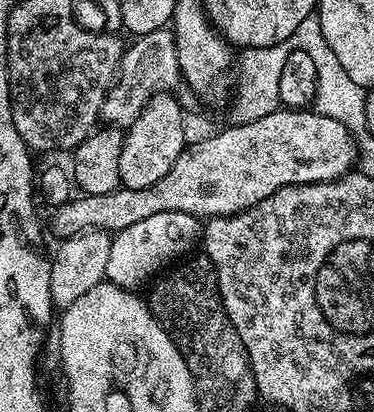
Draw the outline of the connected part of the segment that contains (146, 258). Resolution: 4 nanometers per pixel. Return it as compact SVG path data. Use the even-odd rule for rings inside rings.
M159 211L159 215L151 215L139 223L131 223L131 227L116 230L111 240L111 255L107 255L105 280L121 289L140 290L139 287L144 281L152 282L166 267L192 254L196 250L193 248L196 245L198 248L202 237L202 218L193 217L190 213L183 211ZM176 257L181 258L176 259ZM164 265L169 266L164 267Z

